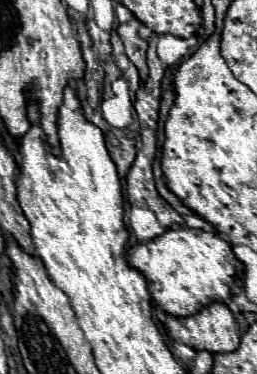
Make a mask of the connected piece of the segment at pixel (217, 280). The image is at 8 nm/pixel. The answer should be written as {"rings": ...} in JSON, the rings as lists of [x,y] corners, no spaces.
{"rings":[[[187,226],[165,230],[161,236],[149,242],[141,242],[129,248],[127,262],[145,276],[153,300],[167,314],[179,318],[191,316],[213,302],[225,302],[231,296],[231,284],[237,276],[237,264],[241,264],[241,260],[233,254],[231,244],[219,234],[193,230]]]}

